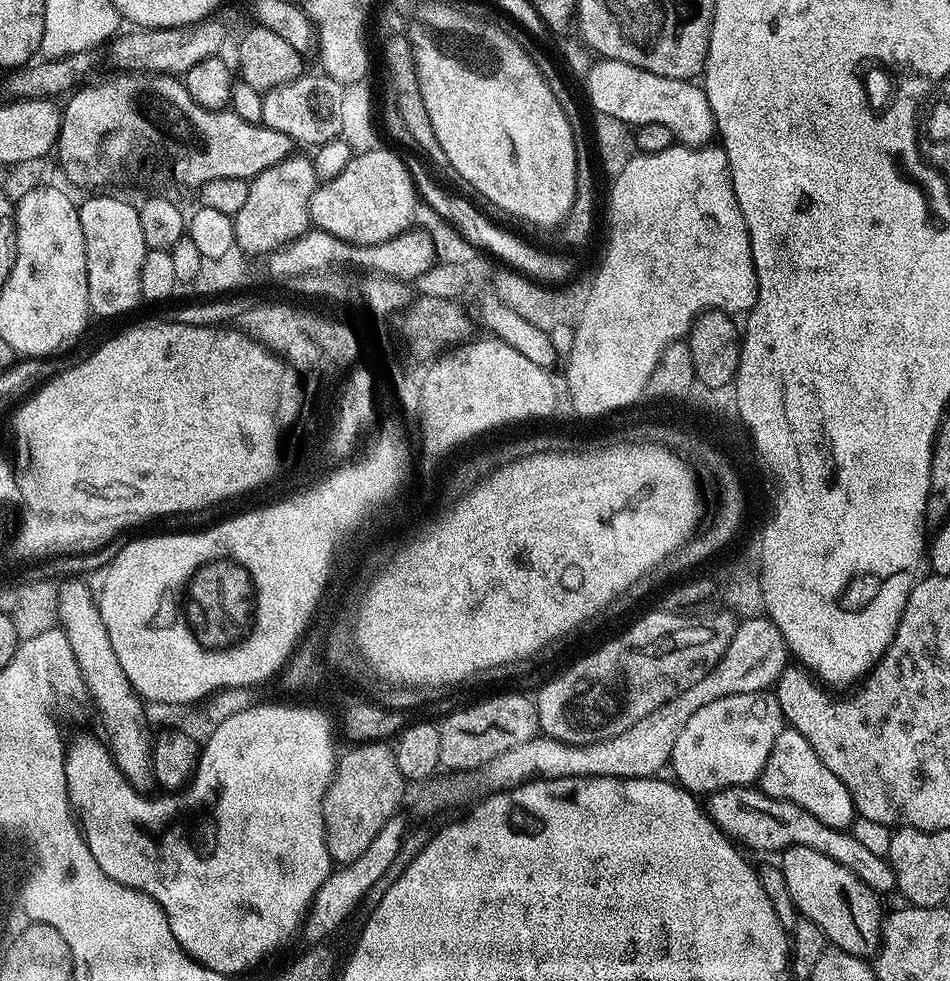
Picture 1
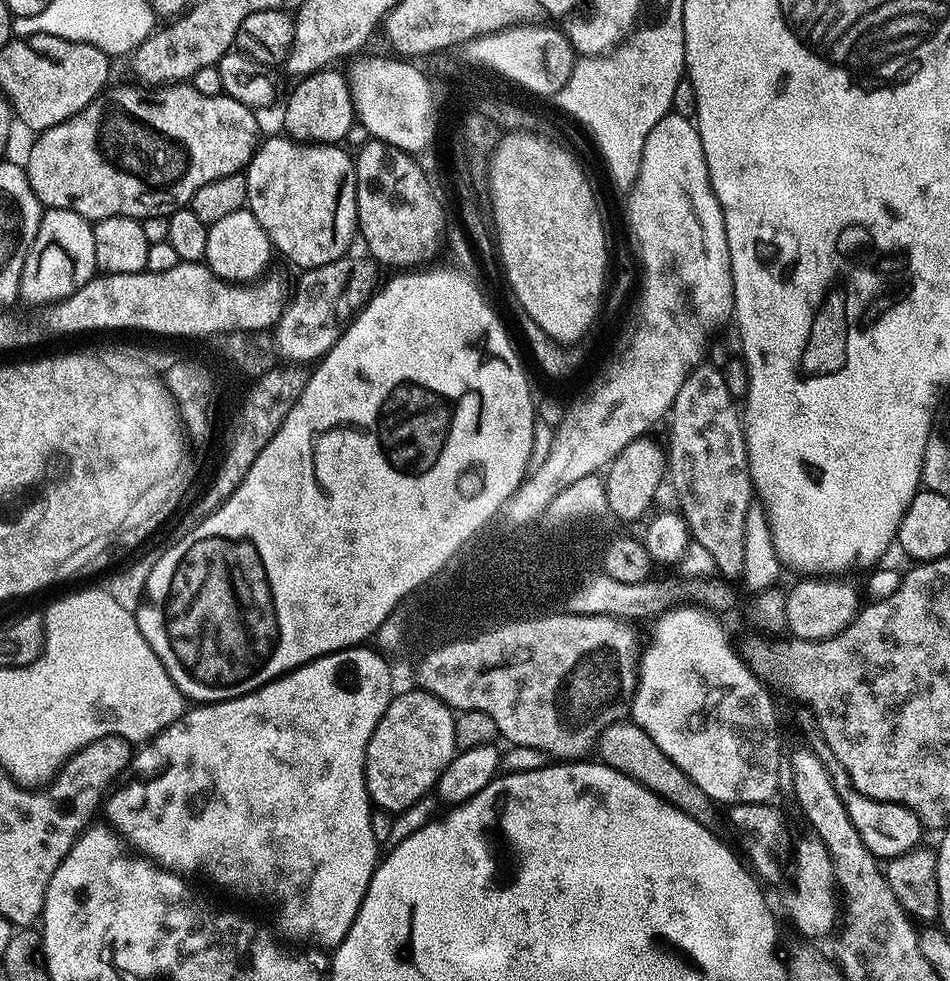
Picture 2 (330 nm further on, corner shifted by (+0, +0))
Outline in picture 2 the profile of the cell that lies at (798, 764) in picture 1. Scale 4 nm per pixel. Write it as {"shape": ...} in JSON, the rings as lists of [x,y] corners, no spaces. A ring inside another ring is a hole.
{"shape":[[[800,710],[800,713],[796,716],[796,728],[800,731],[801,738],[804,739],[801,740],[803,747],[809,748],[818,758],[818,762],[822,762],[826,766],[834,786],[843,795],[846,810],[850,814],[862,842],[866,842],[866,846],[876,857],[891,858],[900,856],[921,843],[920,832],[922,833],[922,825],[920,819],[905,804],[891,804],[890,802],[875,800],[862,795],[854,787],[842,766],[842,762],[838,762],[838,758],[834,758],[834,750],[830,750],[830,746],[826,746],[824,736],[821,734],[818,725],[816,725],[816,720],[811,712]]]}

